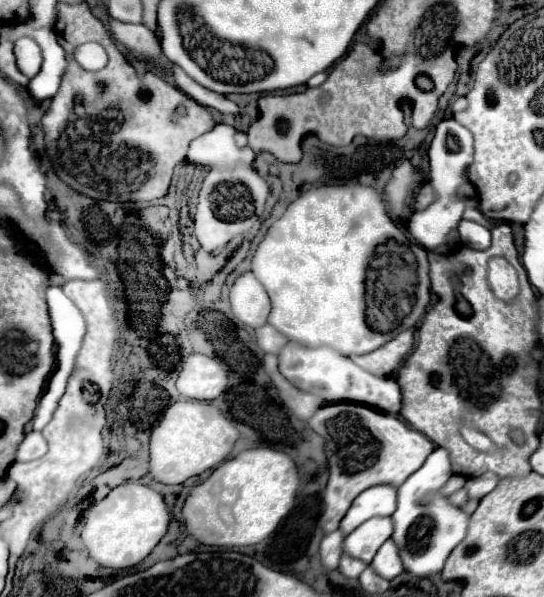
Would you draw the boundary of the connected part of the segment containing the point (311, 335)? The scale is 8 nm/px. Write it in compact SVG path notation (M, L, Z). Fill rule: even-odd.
M355 183L321 185L305 191L287 207L285 215L269 227L251 261L255 277L265 285L271 297L273 309L269 323L293 341L309 347L329 345L345 355L363 355L385 345L389 337L385 337L385 333L373 333L369 325L365 325L365 261L369 261L373 245L389 241L389 237L405 241L401 229L387 215L383 197L377 189Z

